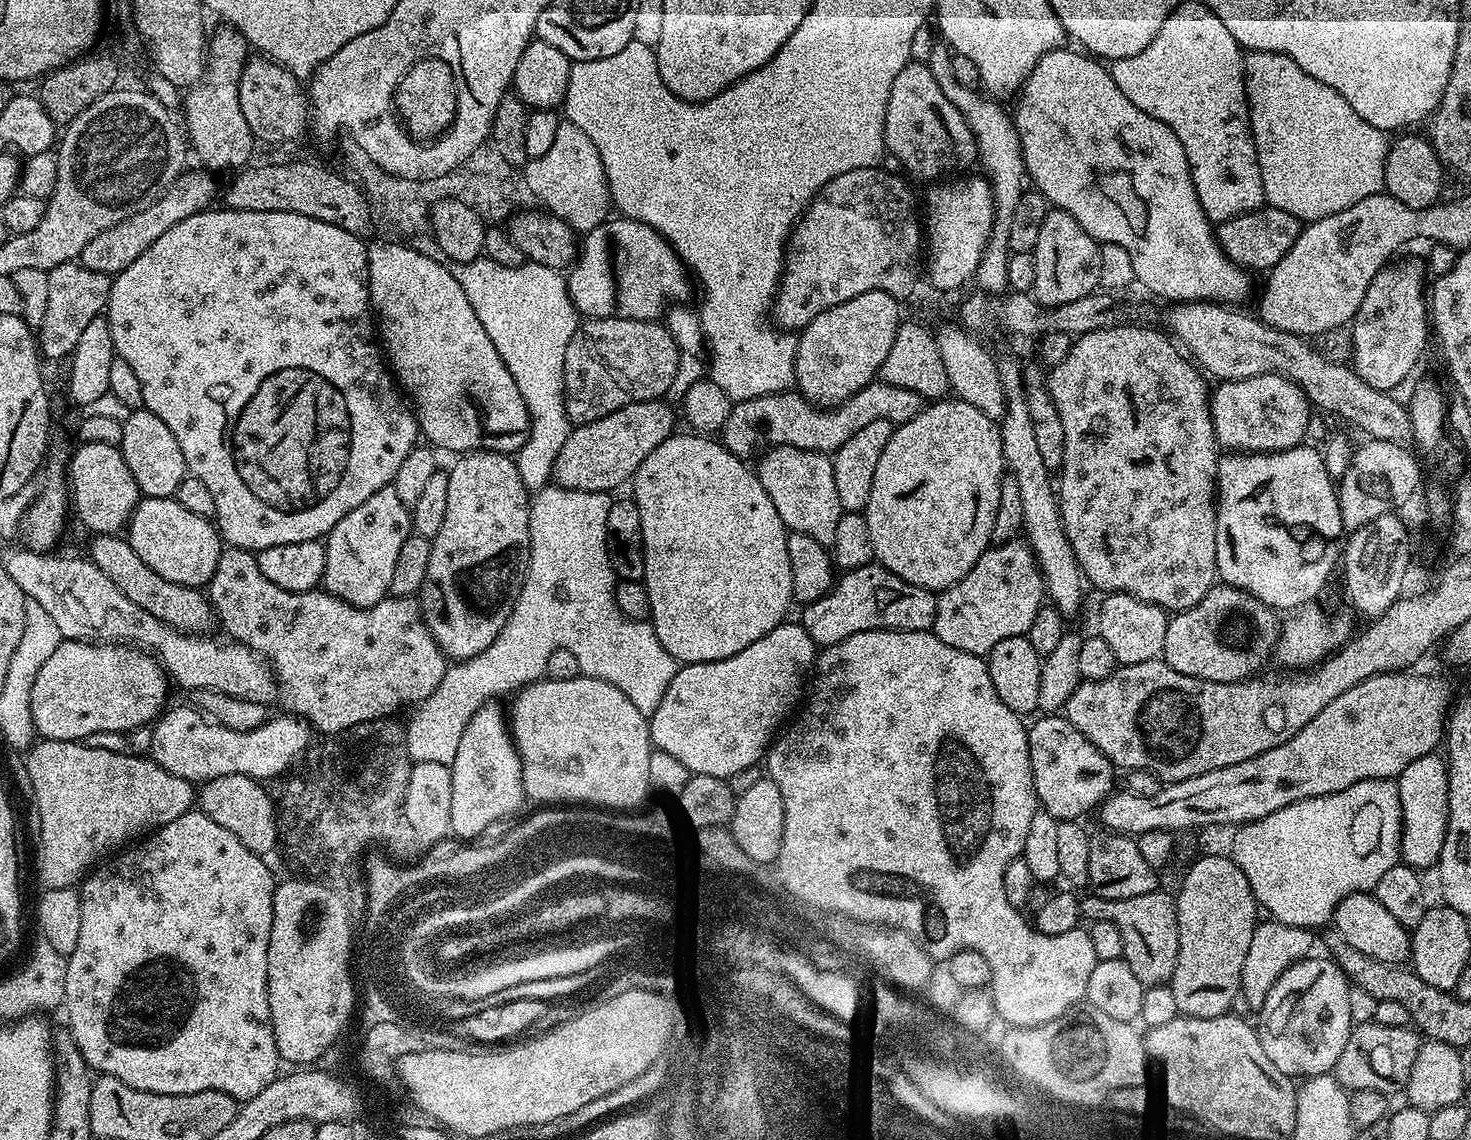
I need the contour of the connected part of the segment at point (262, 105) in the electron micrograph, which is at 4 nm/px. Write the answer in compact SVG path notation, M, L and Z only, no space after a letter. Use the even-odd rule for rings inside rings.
M249 58L244 61L244 69L238 78L238 106L242 106L242 115L246 117L246 126L250 126L257 141L265 140L268 144L288 144L296 140L310 128L310 96L302 85L301 77L290 74L288 68L276 64L267 58Z

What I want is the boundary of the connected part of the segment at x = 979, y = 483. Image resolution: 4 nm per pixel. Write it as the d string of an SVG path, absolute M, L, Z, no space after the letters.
M941 398L929 403L910 422L899 425L893 431L890 442L886 442L886 450L882 450L882 458L878 458L878 466L874 470L874 486L870 489L870 502L864 508L863 516L866 518L866 526L870 530L870 542L872 543L872 555L884 568L889 568L898 578L910 582L914 586L930 588L939 594L945 588L954 586L978 562L978 558L992 544L992 531L994 530L994 514L998 514L998 502L1000 501L1000 481L1006 475L1006 465L1002 454L1002 438L1000 437L1000 424L997 421L986 418L982 410L970 406L970 402L955 398Z

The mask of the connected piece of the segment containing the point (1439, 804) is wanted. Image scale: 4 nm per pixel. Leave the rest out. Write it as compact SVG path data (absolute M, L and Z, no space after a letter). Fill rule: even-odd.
M1431 752L1406 766L1400 776L1395 777L1400 803L1400 858L1409 868L1425 870L1439 865L1442 842L1448 833L1448 762L1443 755Z

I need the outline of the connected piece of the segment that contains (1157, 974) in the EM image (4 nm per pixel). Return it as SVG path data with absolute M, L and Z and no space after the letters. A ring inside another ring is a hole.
M1157 890L1138 894L1138 898L1107 900L1095 894L1085 895L1080 901L1080 915L1092 920L1112 920L1122 934L1122 959L1134 970L1138 982L1145 986L1168 984L1178 962L1178 918L1176 897L1170 891Z

